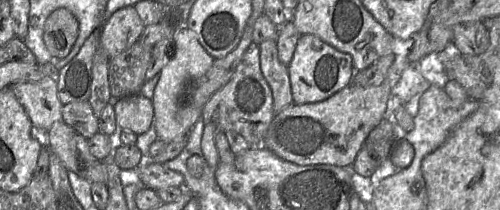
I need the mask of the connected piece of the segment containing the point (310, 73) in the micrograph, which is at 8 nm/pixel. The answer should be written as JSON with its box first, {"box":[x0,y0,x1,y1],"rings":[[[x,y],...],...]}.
{"box":[288,34,356,104],"rings":[[[302,34],[288,65],[293,102],[304,104],[325,100],[350,85],[356,71],[350,54],[339,51],[314,34]]]}

